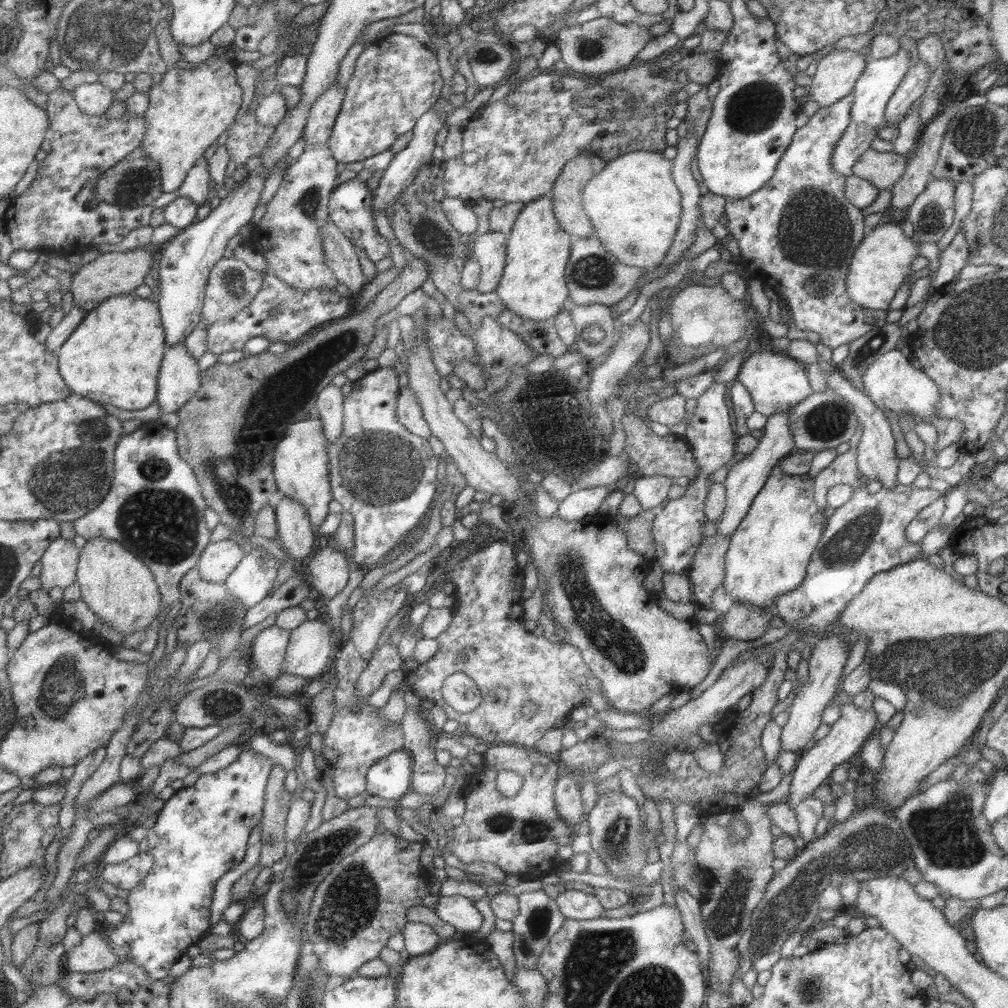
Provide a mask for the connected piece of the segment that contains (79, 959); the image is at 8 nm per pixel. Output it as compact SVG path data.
M99 931L84 936L78 946L67 951L65 969L67 972L99 972L116 967L122 960L103 938Z

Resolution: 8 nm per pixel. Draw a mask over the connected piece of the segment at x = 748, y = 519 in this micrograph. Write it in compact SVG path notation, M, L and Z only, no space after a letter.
M776 465L750 502L745 518L741 520L731 538L728 538L729 546L724 560L725 574L721 584L725 594L733 601L751 603L754 607L765 610L772 607L773 599L777 595L797 588L805 576L810 556L824 530L821 515L822 512L813 501L813 480L807 474L784 474L779 465Z

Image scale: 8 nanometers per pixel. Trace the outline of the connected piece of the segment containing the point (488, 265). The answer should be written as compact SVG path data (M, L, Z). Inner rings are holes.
M500 232L473 235L468 244L468 254L475 257L480 266L477 290L488 293L496 290L506 261L506 238Z

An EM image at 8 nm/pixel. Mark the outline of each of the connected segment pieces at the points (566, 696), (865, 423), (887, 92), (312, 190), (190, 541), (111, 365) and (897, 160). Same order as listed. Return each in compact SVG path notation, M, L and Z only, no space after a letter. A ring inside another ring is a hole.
M503 540L493 542L461 559L449 572L449 582L454 585L452 619L441 635L436 636L438 650L415 670L406 670L405 676L412 676L409 681L411 690L423 699L431 699L441 705L449 719L456 720L463 733L473 735L486 744L516 745L532 747L553 724L562 719L569 721L569 713L584 699L579 690L581 684L593 692L600 692L600 683L583 662L579 650L572 644L554 643L541 636L535 636L523 627L524 612L521 592L523 588L522 568L515 560L515 549ZM455 672L463 672L473 680L480 692L480 703L469 712L459 714L442 700L442 683ZM524 702L533 703L536 712L530 718L520 714Z
M835 368L831 372L824 373L826 388L831 388L841 400L847 401L851 406L853 416L857 418L857 426L861 427L862 433L856 446L857 471L859 476L867 483L877 480L882 488L893 488L896 485L895 475L898 474L898 460L894 455L894 439L887 418L881 409L877 409L869 400L867 394L857 391L848 379Z
M899 48L895 54L891 54L891 56L887 56L887 58L869 59L851 92L853 93L854 99L853 104L850 105L850 117L856 123L865 123L875 127L878 132L877 136L881 138L881 140L893 142L898 135L895 134L895 132L885 132L885 130L889 130L889 128L886 128L882 124L884 120L884 108L910 65L909 56L907 56L907 50L905 50L905 48Z
M327 143L305 145L302 154L285 169L284 182L279 192L268 202L268 211L252 227L248 239L254 251L265 255L268 272L295 290L334 290L338 283L336 276L326 265L320 229L328 220L328 198L337 186L335 166L337 161Z
M160 421L145 422L119 442L116 449L116 477L112 489L98 507L75 521L75 532L86 541L95 537L105 537L129 547L129 550L151 567L160 586L162 606L170 606L177 600L182 600L182 578L200 564L200 558L211 544L212 532L205 520L207 507L204 488L196 472L181 457L176 430L167 428Z
M135 293L115 295L102 302L96 309L88 311L84 322L60 348L60 371L75 394L81 394L101 405L109 404L125 411L143 410L157 402L160 370L168 347L157 299L137 296Z
M869 147L855 161L852 174L867 180L877 191L890 191L904 173L905 165L902 155Z

